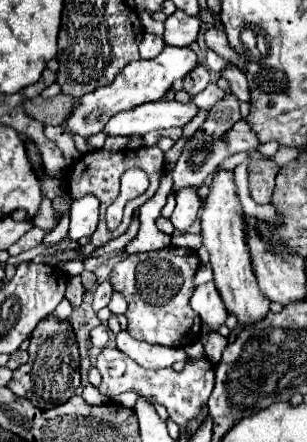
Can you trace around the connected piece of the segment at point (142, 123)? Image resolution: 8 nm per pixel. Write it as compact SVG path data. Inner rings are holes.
M148 102L144 106L136 106L136 110L126 110L108 120L104 132L108 136L132 136L146 134L150 130L164 130L172 126L186 126L198 114L198 106L194 102Z

